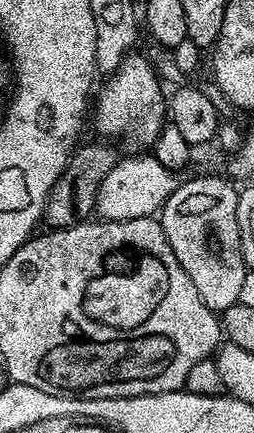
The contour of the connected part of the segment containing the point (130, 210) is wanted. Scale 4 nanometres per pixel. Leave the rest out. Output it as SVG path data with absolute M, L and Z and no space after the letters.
M134 153L131 159L119 158L118 163L103 179L95 197L94 211L99 220L128 221L157 216L178 188L179 176L171 168L160 165L152 153Z

